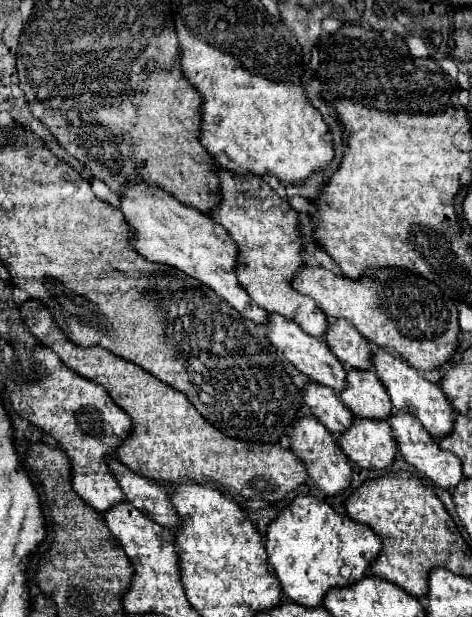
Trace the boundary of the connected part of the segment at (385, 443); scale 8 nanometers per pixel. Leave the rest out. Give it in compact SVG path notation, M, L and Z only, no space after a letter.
M353 418L351 428L337 436L343 454L367 470L385 470L395 458L395 438L387 420Z

